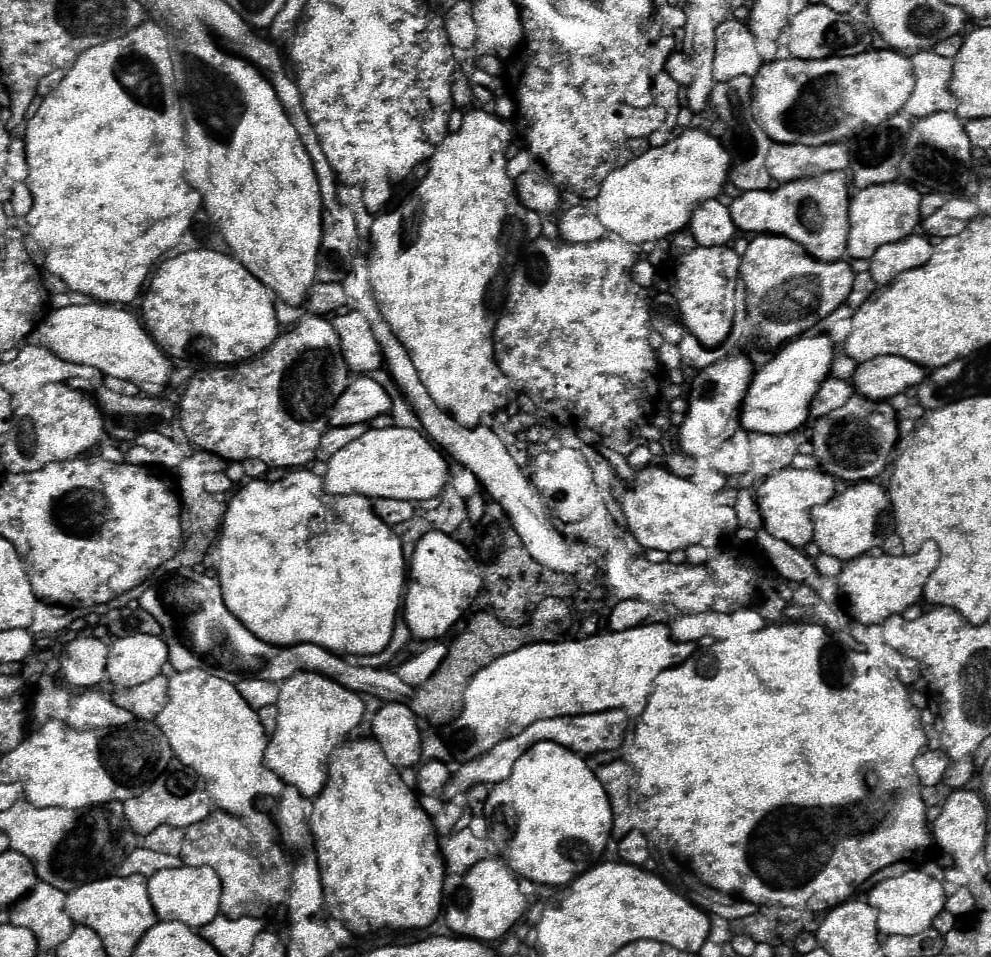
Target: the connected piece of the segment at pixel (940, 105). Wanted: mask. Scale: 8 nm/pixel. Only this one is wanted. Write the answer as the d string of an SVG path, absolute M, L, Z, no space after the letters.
M920 50L912 58L916 86L902 106L912 116L928 116L930 112L954 112L958 100L948 92L952 60L930 50Z

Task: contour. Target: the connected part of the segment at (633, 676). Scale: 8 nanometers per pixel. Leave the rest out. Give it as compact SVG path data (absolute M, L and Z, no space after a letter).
M668 624L602 632L586 640L524 644L514 652L494 658L470 678L460 718L438 728L438 736L454 760L468 762L494 748L496 742L516 736L538 718L572 716L606 708L626 708L630 718L638 718L646 710L646 700L658 672L682 664L692 650L694 642L674 640Z

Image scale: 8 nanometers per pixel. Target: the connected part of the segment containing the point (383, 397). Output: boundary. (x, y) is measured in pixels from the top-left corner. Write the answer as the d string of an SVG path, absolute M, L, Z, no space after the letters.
M358 376L348 386L346 392L336 400L330 416L330 426L348 426L356 422L366 422L378 414L392 408L390 396L372 378Z

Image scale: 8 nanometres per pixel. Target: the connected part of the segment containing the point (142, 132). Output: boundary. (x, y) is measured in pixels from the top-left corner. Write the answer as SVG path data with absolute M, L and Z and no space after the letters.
M146 20L146 24L140 24L138 28L134 28L134 32L130 32L130 36L102 42L102 44L82 52L82 56L78 56L78 60L66 72L62 82L44 98L36 116L28 122L24 142L26 142L26 158L28 158L28 166L30 166L30 174L24 180L24 184L26 184L26 188L30 188L30 194L34 198L32 210L26 214L26 222L30 226L30 236L34 238L34 242L46 256L46 268L54 276L58 276L62 282L66 282L66 286L70 290L84 292L98 302L112 302L112 304L132 302L138 292L138 286L142 284L152 262L158 260L166 250L180 244L182 234L186 232L192 216L200 208L200 194L194 188L190 188L190 184L184 180L186 156L188 156L190 148L186 142L186 126L184 126L180 98L176 92L174 62L170 56L166 32L152 20Z

